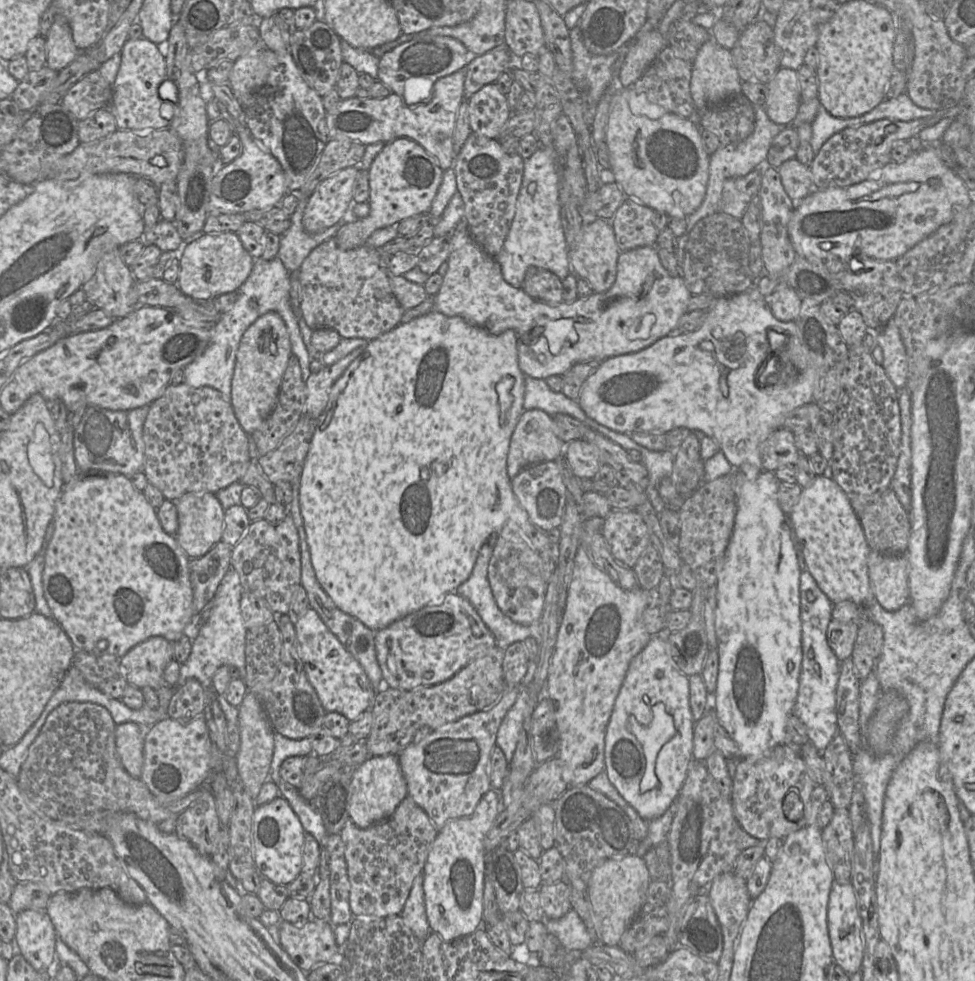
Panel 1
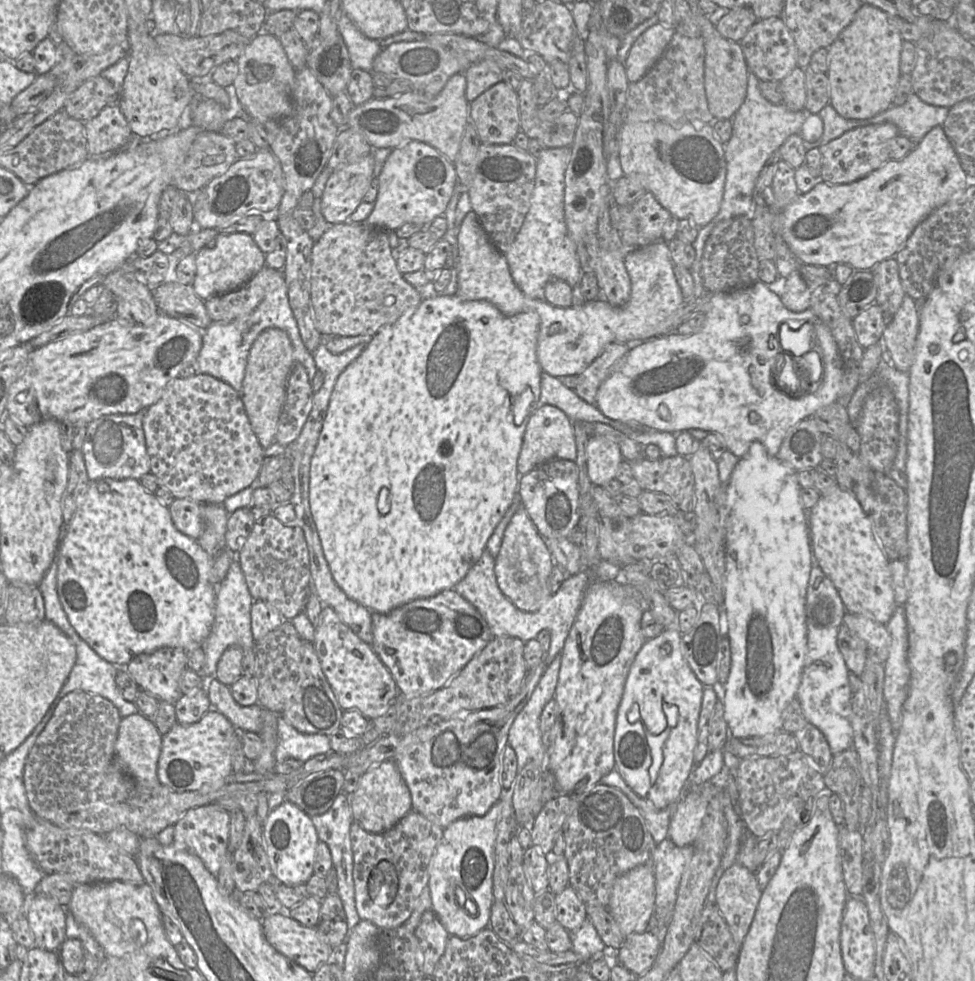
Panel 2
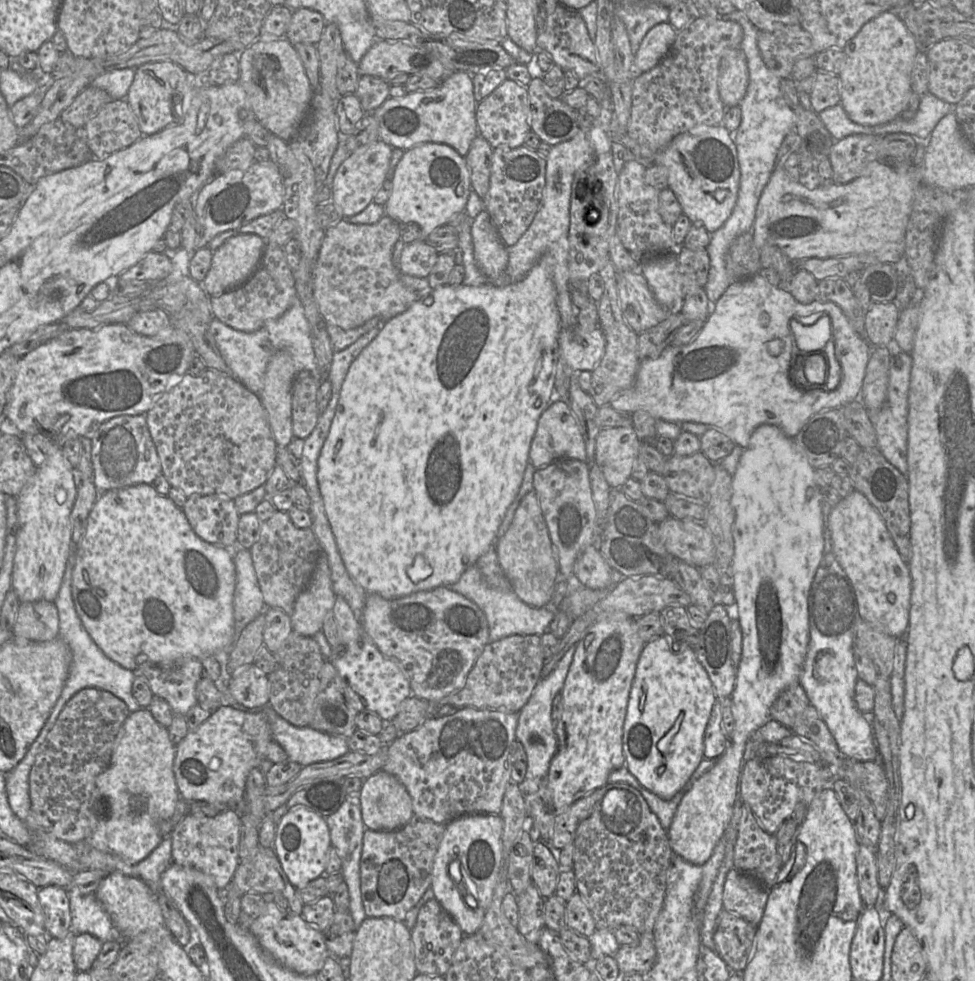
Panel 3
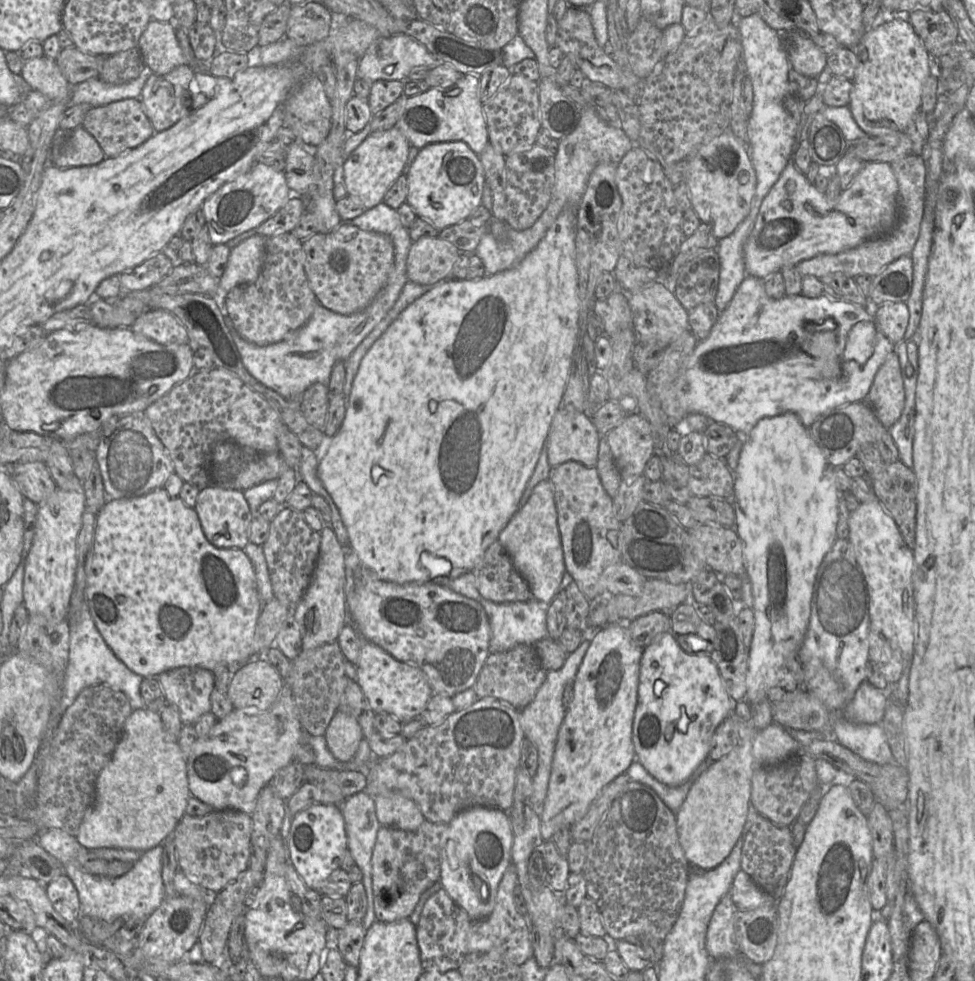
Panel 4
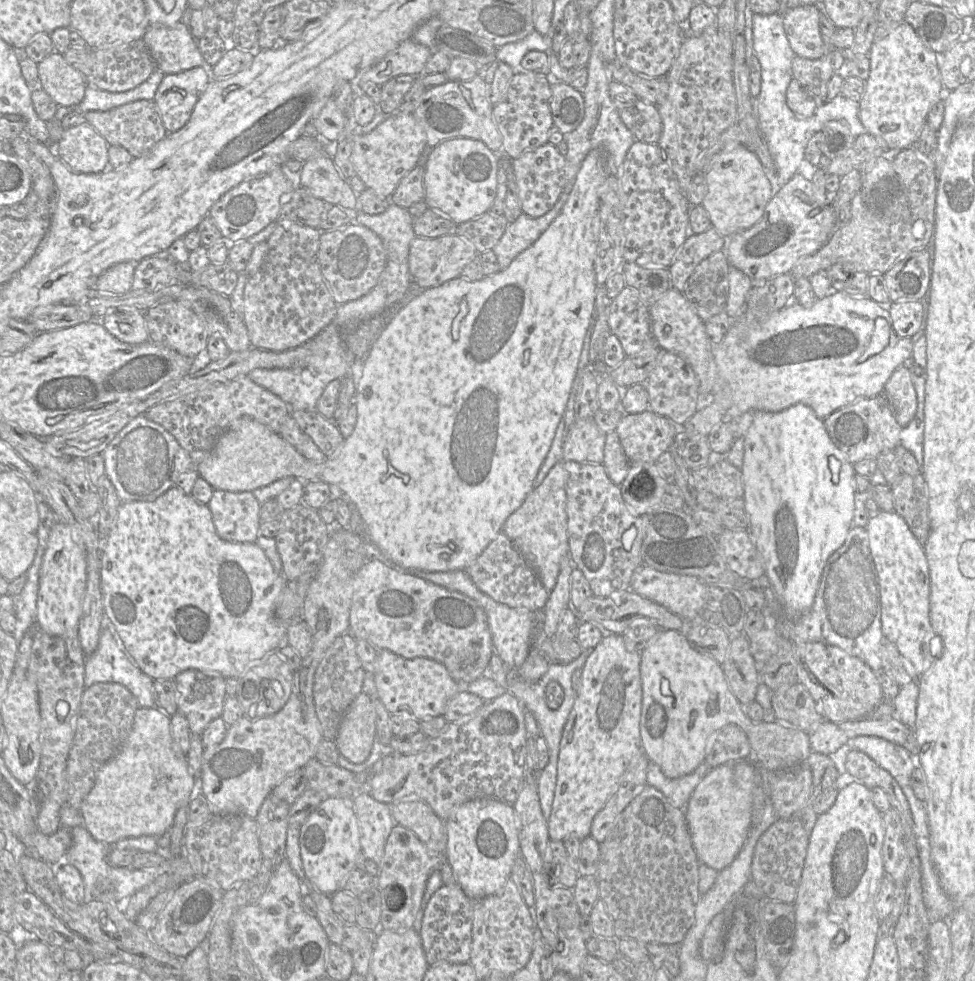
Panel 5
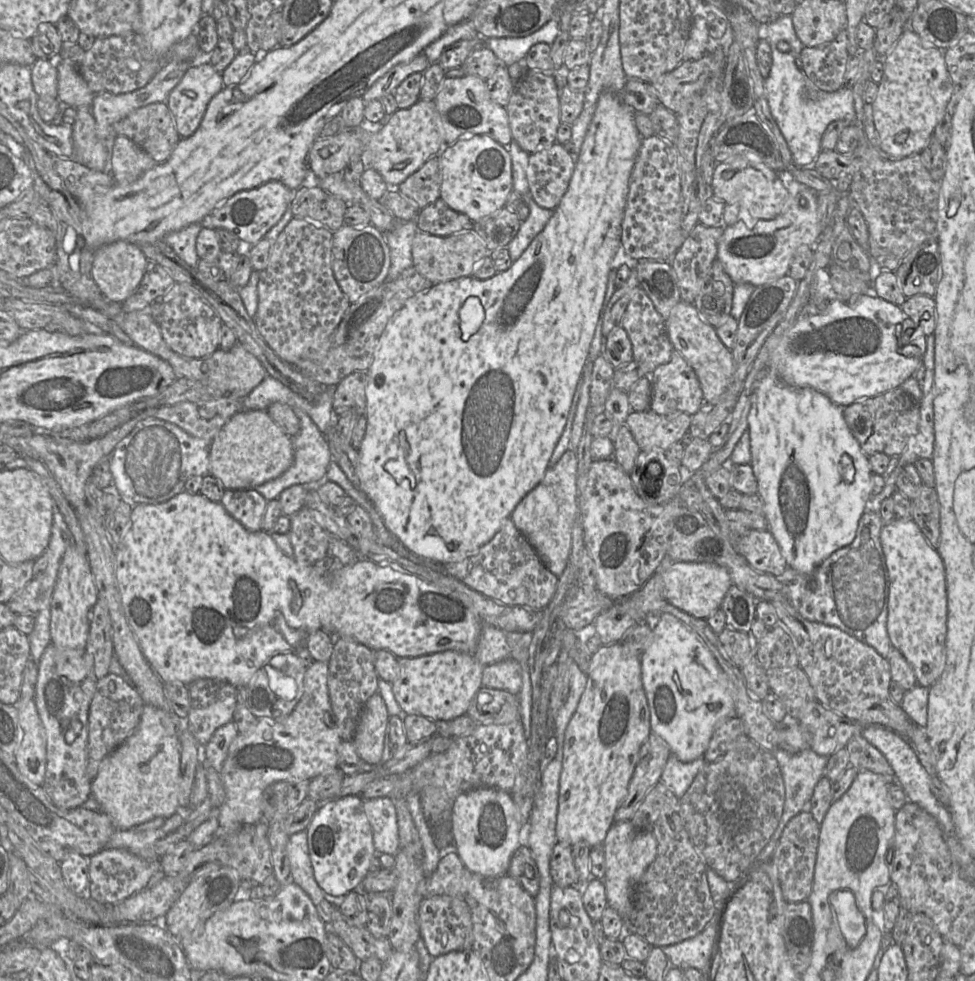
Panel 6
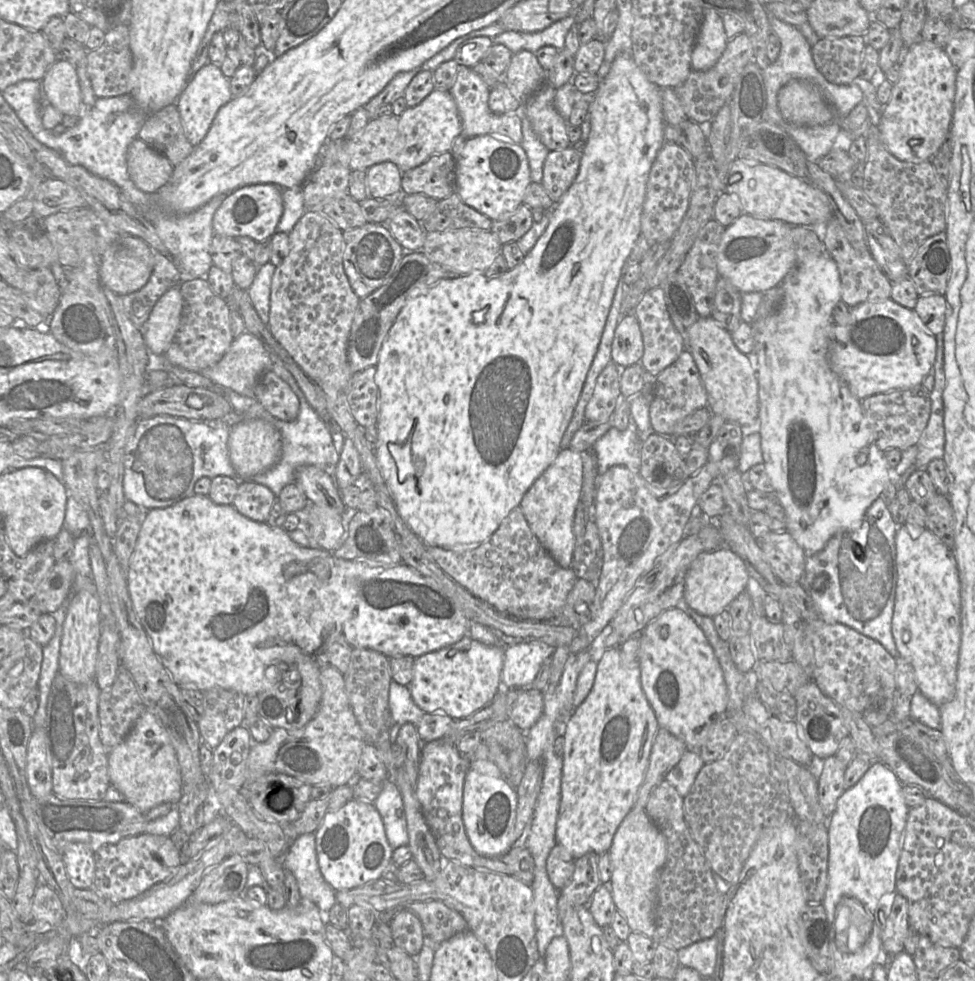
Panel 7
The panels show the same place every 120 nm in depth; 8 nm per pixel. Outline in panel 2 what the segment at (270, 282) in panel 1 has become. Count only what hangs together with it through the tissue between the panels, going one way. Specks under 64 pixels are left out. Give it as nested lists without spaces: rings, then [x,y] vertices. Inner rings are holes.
[[[282,270],[279,271],[279,275],[273,275],[263,300],[253,312],[230,323],[212,321],[208,328],[203,331],[202,347],[195,361],[197,374],[213,376],[241,393],[250,348],[257,336],[267,328],[278,328],[288,334],[293,348],[294,361],[305,367],[309,381],[312,383],[318,369],[312,353],[307,350],[302,341],[289,304],[287,285]]]

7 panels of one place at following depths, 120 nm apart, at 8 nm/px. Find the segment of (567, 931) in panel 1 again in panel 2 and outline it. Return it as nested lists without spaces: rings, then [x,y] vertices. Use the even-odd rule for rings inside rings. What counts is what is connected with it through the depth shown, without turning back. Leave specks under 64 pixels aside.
[[[585,920],[577,931],[571,931],[571,941],[571,951],[583,958],[596,961],[604,957],[605,960],[618,962],[619,949],[607,948],[589,920]]]

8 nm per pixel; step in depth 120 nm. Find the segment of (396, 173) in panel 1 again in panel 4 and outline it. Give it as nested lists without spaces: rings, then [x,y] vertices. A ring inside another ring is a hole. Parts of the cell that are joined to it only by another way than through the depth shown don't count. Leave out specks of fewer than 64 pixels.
[[[462,141],[428,144],[419,149],[407,172],[408,203],[417,217],[424,219],[439,232],[467,220],[479,206],[485,185],[484,169],[479,155]]]

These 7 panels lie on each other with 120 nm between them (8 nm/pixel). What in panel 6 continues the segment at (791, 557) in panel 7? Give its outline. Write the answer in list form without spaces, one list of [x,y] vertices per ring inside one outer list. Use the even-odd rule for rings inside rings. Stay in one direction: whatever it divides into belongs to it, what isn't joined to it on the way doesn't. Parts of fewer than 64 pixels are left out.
[[[750,530],[733,547],[756,570],[778,576],[789,567],[769,530]]]

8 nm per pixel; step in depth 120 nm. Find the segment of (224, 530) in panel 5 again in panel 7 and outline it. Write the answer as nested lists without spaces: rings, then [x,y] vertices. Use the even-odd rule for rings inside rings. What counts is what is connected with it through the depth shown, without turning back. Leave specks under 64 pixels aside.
[[[240,480],[232,506],[243,516],[258,523],[266,522],[277,496],[266,486]]]

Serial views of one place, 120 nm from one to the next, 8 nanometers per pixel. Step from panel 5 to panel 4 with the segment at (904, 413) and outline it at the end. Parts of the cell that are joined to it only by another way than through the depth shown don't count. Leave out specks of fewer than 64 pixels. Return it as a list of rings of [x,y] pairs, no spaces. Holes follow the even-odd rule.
[[[891,352],[877,371],[865,400],[886,429],[900,418],[905,405],[905,390],[898,356]]]

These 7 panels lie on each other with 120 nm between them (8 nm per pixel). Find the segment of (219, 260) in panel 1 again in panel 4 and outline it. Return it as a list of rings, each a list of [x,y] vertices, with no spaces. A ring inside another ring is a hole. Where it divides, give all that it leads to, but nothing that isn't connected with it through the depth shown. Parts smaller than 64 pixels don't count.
[[[254,235],[231,249],[225,271],[219,278],[221,293],[256,281],[263,267],[268,238]]]

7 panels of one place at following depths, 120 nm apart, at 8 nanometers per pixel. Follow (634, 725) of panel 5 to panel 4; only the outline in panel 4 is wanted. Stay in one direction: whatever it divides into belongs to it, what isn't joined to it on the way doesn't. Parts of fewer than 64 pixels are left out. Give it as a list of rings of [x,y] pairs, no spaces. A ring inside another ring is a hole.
[[[611,624],[596,630],[575,676],[573,698],[559,730],[540,819],[540,831],[544,841],[551,840],[561,827],[571,827],[581,820],[601,791],[615,778],[626,773],[636,760],[632,726],[638,701],[640,662],[644,649],[632,642],[627,626],[628,624]]]

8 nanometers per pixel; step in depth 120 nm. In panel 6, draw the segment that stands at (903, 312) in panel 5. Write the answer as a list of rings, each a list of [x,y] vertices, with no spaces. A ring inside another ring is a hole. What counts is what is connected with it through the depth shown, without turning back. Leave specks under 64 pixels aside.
[[[916,294],[906,298],[900,308],[907,318],[914,323],[916,330],[925,335],[934,333],[937,319],[934,297]]]

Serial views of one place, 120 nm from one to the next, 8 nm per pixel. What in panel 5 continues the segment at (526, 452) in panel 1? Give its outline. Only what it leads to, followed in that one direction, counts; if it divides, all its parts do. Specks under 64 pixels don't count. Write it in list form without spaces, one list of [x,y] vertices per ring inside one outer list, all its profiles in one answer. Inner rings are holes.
[[[576,419],[565,435],[563,443],[563,461],[587,462],[603,464],[606,433],[596,425],[594,419]]]

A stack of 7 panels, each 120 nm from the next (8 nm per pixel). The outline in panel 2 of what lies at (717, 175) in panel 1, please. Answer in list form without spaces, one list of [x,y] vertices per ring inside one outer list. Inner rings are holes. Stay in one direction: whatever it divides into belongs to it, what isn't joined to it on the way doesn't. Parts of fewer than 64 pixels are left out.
[[[748,69],[746,97],[731,119],[733,133],[729,141],[724,144],[727,173],[720,210],[711,222],[699,228],[698,236],[692,243],[696,251],[695,260],[702,260],[706,240],[719,222],[735,216],[746,216],[751,220],[752,209],[755,208],[756,181],[763,166],[790,135],[800,133],[810,113],[806,110],[791,111],[783,104],[769,102],[761,94],[760,82],[761,80]]]

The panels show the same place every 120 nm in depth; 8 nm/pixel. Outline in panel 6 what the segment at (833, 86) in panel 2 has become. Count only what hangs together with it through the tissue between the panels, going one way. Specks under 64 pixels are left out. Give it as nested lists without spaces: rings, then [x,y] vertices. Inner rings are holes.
[[[907,27],[883,59],[884,73],[872,103],[874,125],[880,149],[891,159],[920,154],[946,113],[956,85],[948,72],[943,50],[926,43]]]

